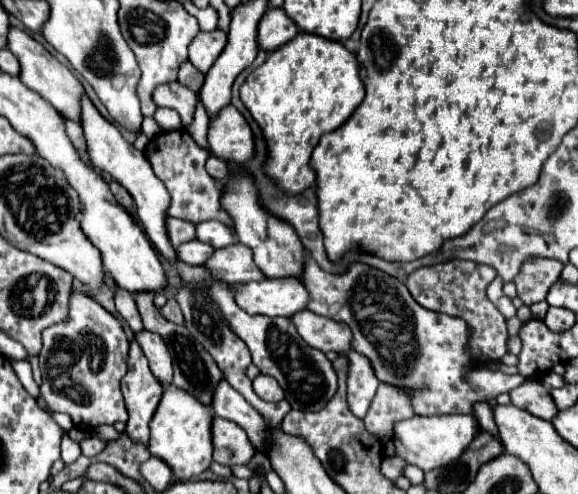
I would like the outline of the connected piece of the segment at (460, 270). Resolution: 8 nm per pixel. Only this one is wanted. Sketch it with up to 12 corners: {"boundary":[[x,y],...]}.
{"boundary":[[449,260],[409,274],[427,310],[469,324],[473,362],[507,352],[503,314],[485,290],[497,272]]}

